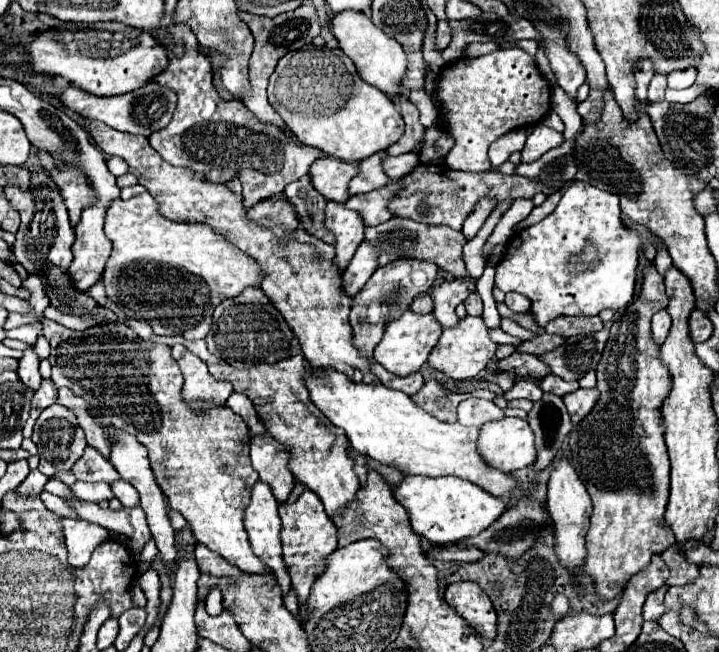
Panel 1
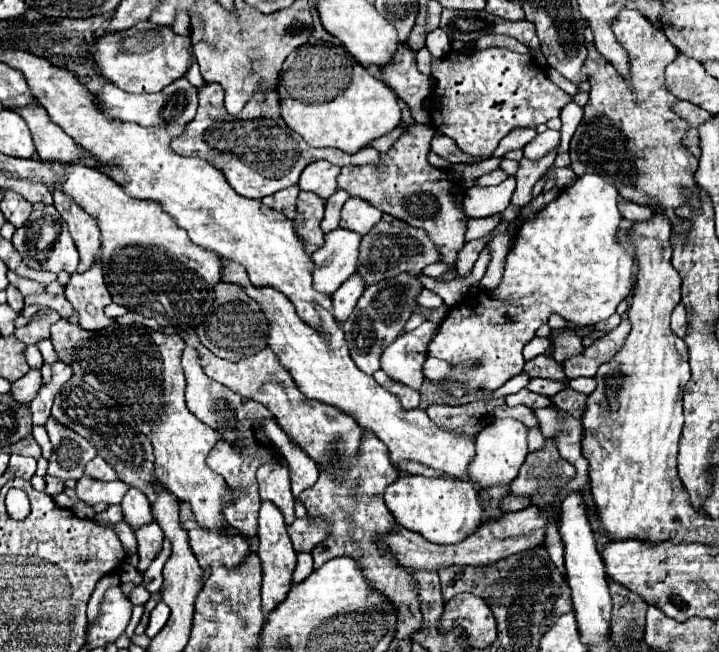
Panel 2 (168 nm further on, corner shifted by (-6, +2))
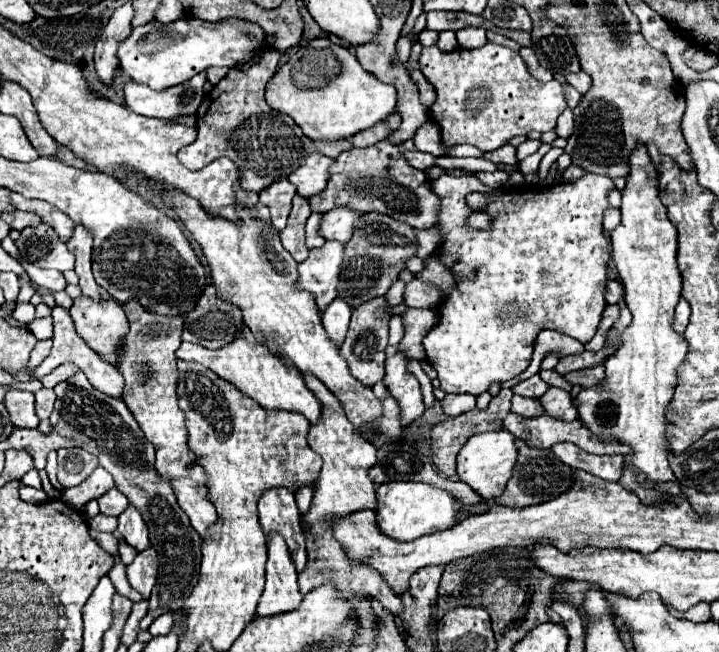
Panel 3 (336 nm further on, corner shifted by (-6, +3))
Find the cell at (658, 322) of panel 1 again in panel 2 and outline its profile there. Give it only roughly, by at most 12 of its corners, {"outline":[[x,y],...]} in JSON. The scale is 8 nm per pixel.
{"outline":[[679,304],[671,314],[671,330],[685,336],[687,314]]}

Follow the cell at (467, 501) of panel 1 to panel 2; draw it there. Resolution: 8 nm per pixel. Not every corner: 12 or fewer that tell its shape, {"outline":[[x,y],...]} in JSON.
{"outline":[[399,476],[383,498],[399,526],[457,544],[483,522],[457,478]]}

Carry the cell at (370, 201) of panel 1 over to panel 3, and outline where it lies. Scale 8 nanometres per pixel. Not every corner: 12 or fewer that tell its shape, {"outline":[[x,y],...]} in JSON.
{"outline":[[337,207],[325,213],[319,231],[347,243],[361,211]]}

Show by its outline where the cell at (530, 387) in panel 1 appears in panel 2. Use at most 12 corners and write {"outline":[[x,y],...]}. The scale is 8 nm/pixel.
{"outline":[[523,388],[507,396],[507,406],[531,410],[551,406],[547,396]]}

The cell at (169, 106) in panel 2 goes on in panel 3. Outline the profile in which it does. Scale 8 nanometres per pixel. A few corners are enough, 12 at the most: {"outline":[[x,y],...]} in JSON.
{"outline":[[205,73],[163,91],[129,81],[125,105],[143,117],[191,117]]}

